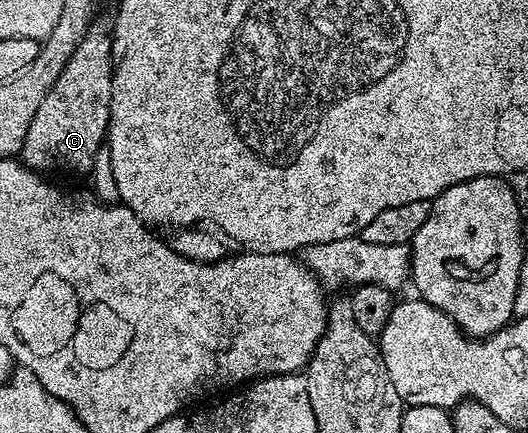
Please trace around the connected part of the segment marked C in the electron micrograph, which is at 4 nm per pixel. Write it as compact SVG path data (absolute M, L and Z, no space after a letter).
M100 21L92 22L85 37L73 49L61 77L53 81L49 93L41 100L33 121L25 133L21 161L32 171L72 171L86 176L90 172L99 148L104 146L107 136L107 122L111 112L111 41L113 31Z

